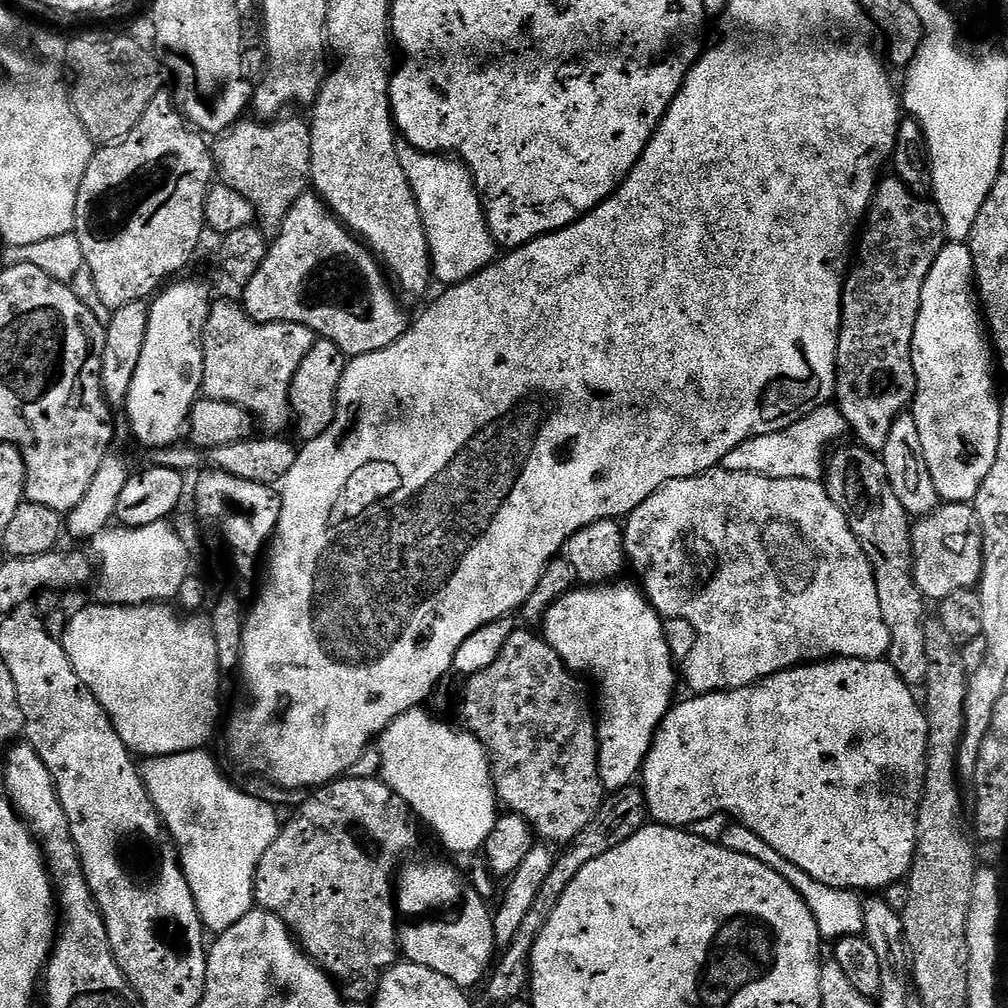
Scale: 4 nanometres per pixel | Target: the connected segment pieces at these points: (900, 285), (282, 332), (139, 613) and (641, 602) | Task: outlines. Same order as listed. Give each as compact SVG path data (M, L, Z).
M895 178L881 179L876 185L876 192L872 195L872 205L868 207L868 214L862 221L862 231L858 236L858 247L854 252L854 263L844 281L844 295L840 297L840 337L836 347L836 390L835 403L841 414L846 418L851 435L857 436L859 443L869 450L882 450L886 446L886 438L890 438L890 426L899 416L905 415L906 409L913 403L916 394L916 375L912 369L912 343L914 342L914 326L918 322L918 310L922 302L922 286L938 258L938 254L944 249L946 237L944 235L944 219L940 211L936 209L931 199L916 196L904 183Z
M217 299L208 311L204 327L203 395L209 400L236 404L251 412L259 427L264 427L261 429L283 433L293 419L292 407L288 405L292 379L317 338L316 333L301 324L260 324L248 317L239 303Z
M92 602L89 608L80 608L76 613L68 616L68 625L64 628L62 641L66 654L82 682L86 682L88 689L98 698L98 702L112 719L114 730L118 730L118 738L128 751L140 758L162 755L176 755L188 751L198 751L211 745L212 735L216 732L216 719L220 716L220 659L218 658L218 642L214 642L211 623L204 620L200 614L184 614L179 616L168 602L145 603L138 605L114 605Z
M620 583L577 586L555 600L542 621L544 641L556 651L558 658L562 658L564 665L577 674L585 672L600 683L596 745L600 782L608 792L629 787L635 781L632 779L641 775L644 759L648 757L652 740L656 736L656 729L660 727L664 715L674 703L672 695L676 692L676 680L678 684L678 668L664 638L664 620L660 613L653 608L647 596L635 583Z

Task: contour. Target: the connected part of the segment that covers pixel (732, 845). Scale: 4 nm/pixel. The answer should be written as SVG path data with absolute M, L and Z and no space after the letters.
M729 823L727 830L720 835L718 842L726 850L734 850L734 854L746 854L750 858L762 862L762 866L770 866L770 870L774 870L774 874L782 874L782 878L786 878L786 882L790 882L790 886L794 886L794 890L798 890L798 894L806 902L806 906L810 906L810 914L814 914L814 922L818 922L818 930L825 941L835 942L847 936L858 936L863 933L862 900L861 897L856 897L859 895L855 891L826 886L814 878L810 878L810 874L806 874L806 870L798 870L798 866L794 866L794 862L786 862L786 858L782 858L782 854L778 854L778 850L766 846L766 842L762 842L762 838L758 838L758 834L754 834L754 830L750 830L745 824Z

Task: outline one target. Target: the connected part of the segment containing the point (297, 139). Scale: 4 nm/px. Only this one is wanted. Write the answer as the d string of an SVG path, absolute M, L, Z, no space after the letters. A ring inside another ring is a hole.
M260 118L248 119L239 120L211 145L214 168L219 183L234 186L238 194L250 198L259 228L265 236L275 238L286 214L290 214L290 206L309 191L312 129L307 119L272 118L267 122Z

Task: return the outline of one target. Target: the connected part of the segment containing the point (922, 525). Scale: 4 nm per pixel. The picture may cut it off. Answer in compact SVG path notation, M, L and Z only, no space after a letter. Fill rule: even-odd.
M941 503L930 515L912 524L912 558L916 585L925 601L938 602L957 590L976 588L984 572L982 526L971 503Z

